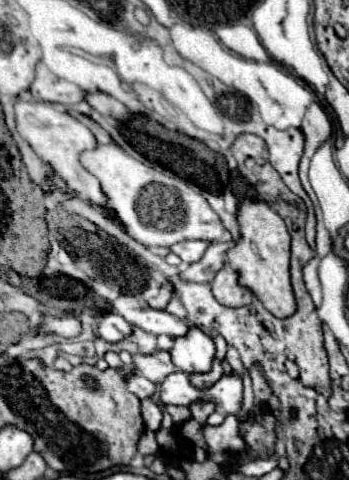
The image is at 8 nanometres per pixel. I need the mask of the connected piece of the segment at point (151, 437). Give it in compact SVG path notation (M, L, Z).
M146 430L139 440L138 452L143 456L156 454L159 451L159 446L156 441L154 431Z

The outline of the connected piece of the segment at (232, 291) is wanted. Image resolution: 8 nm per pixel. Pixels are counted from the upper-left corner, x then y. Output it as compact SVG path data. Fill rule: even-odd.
M228 267L220 269L220 273L216 273L216 277L212 281L212 293L214 293L216 301L226 307L244 307L244 305L250 305L254 299L250 289L244 289L238 285L236 273L232 273L232 269L228 269Z

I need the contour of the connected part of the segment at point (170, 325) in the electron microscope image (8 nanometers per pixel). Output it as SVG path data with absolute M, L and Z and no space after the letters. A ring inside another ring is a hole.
M118 297L110 301L112 309L120 313L124 319L128 319L132 325L144 329L152 335L166 335L170 339L188 335L188 325L176 319L174 315L168 315L164 311L156 311L152 307L144 307L132 297Z

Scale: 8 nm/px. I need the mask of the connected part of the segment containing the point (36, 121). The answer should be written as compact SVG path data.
M18 101L16 103L16 129L22 135L22 139L28 141L28 145L40 157L40 161L44 165L48 165L66 183L66 187L78 195L78 199L82 199L84 203L88 203L90 207L94 207L96 211L100 211L104 215L110 213L110 211L106 211L108 199L100 187L100 181L92 173L88 173L78 161L82 151L94 149L98 145L94 133L84 123L74 119L66 111L56 111L50 103Z

